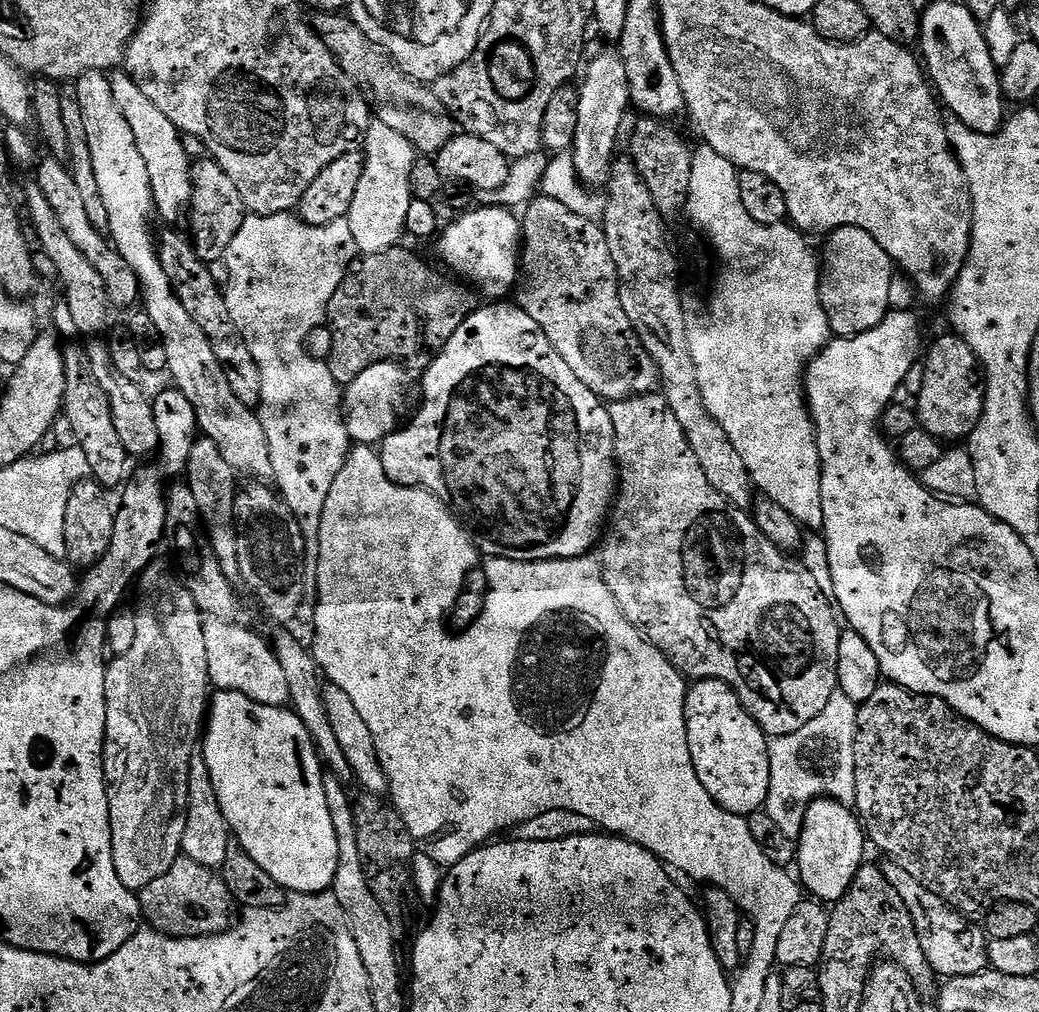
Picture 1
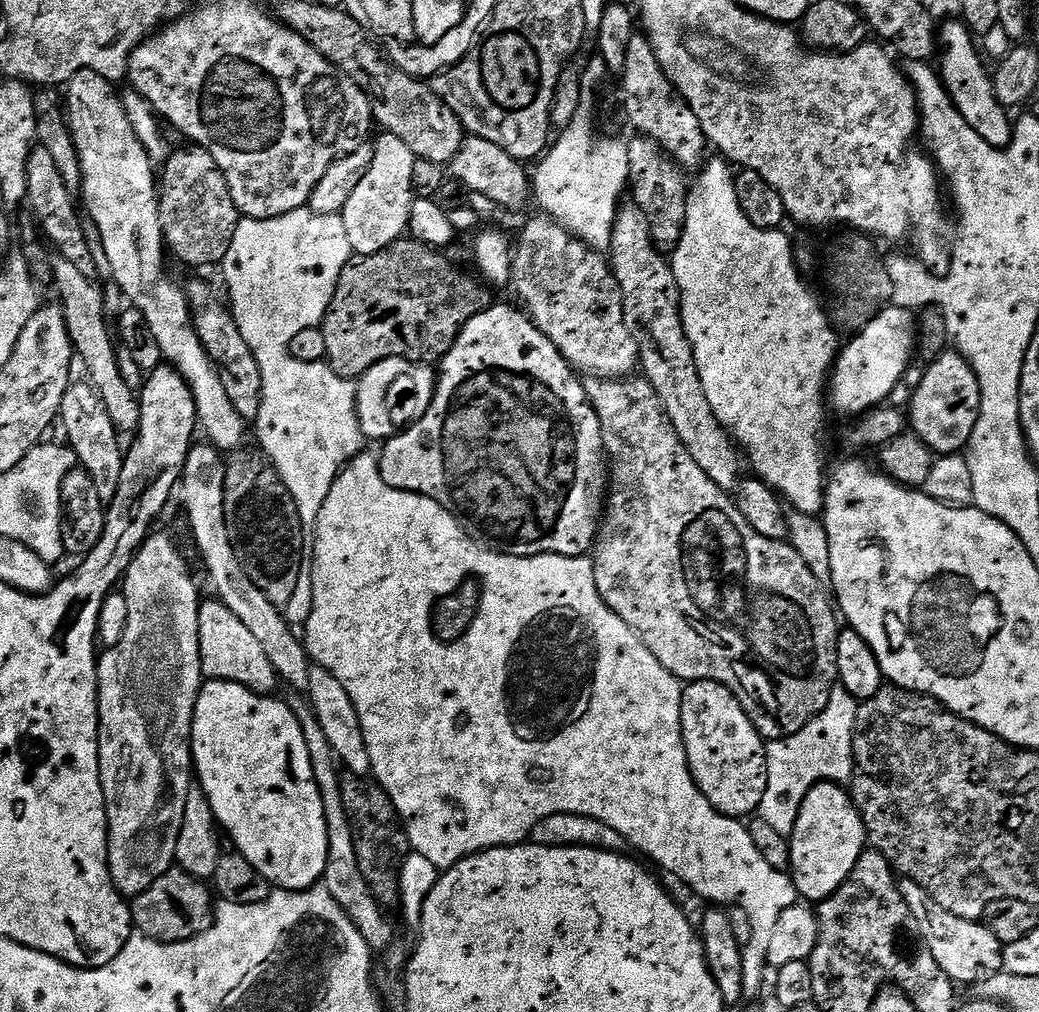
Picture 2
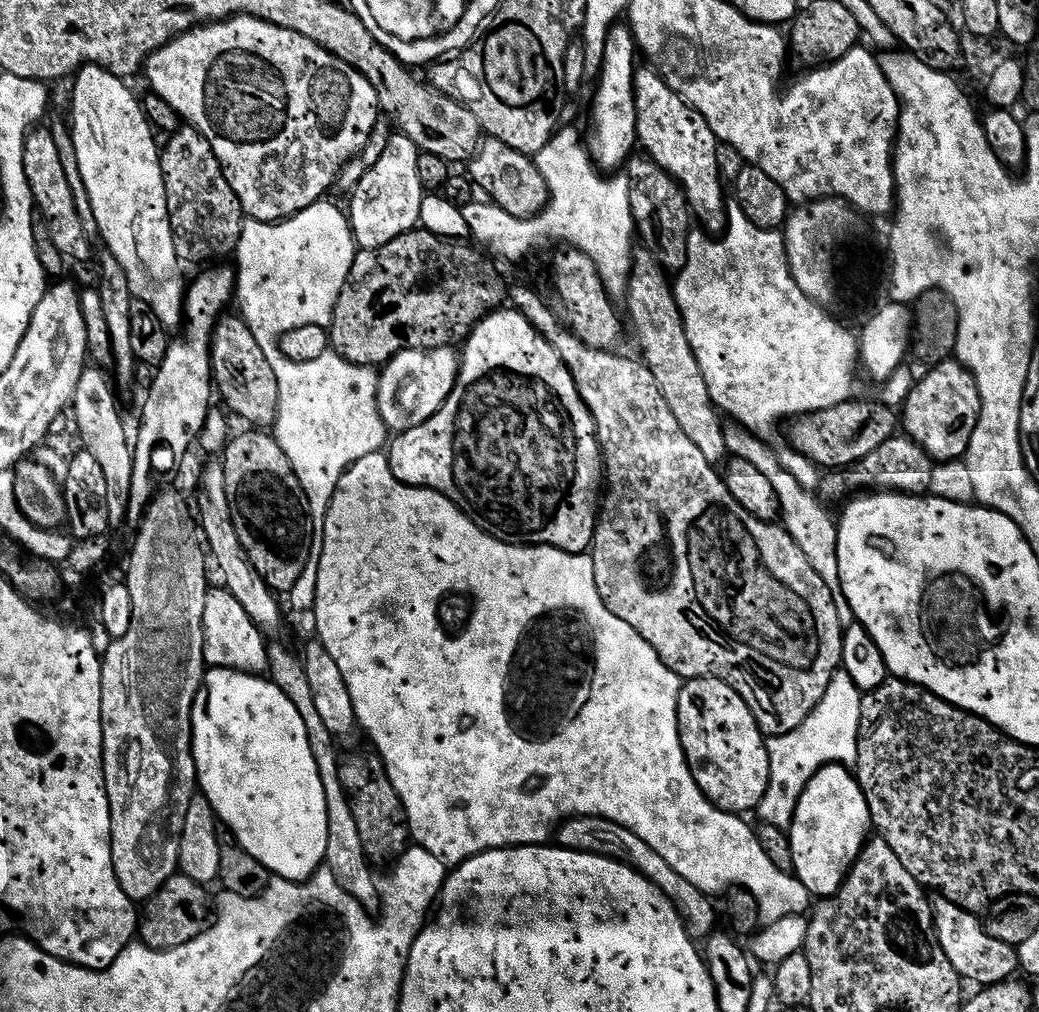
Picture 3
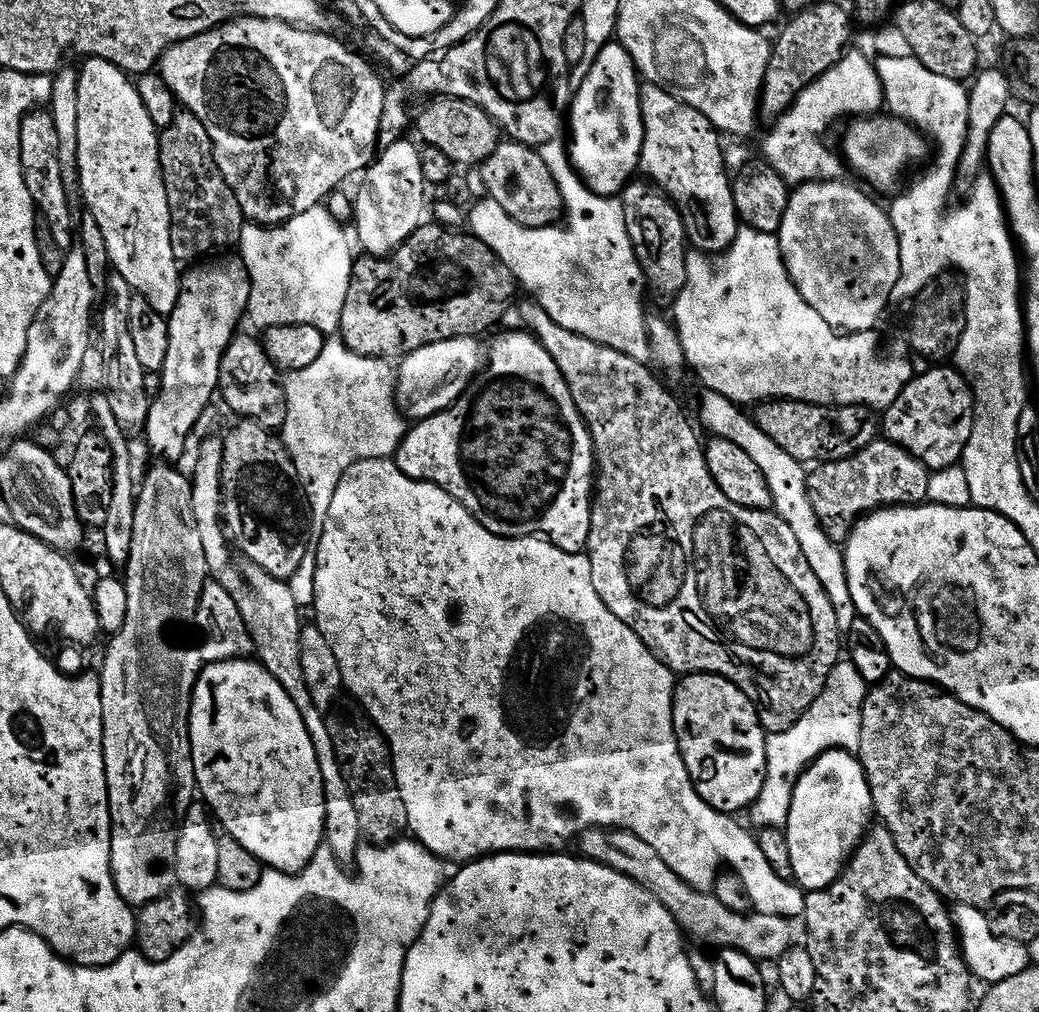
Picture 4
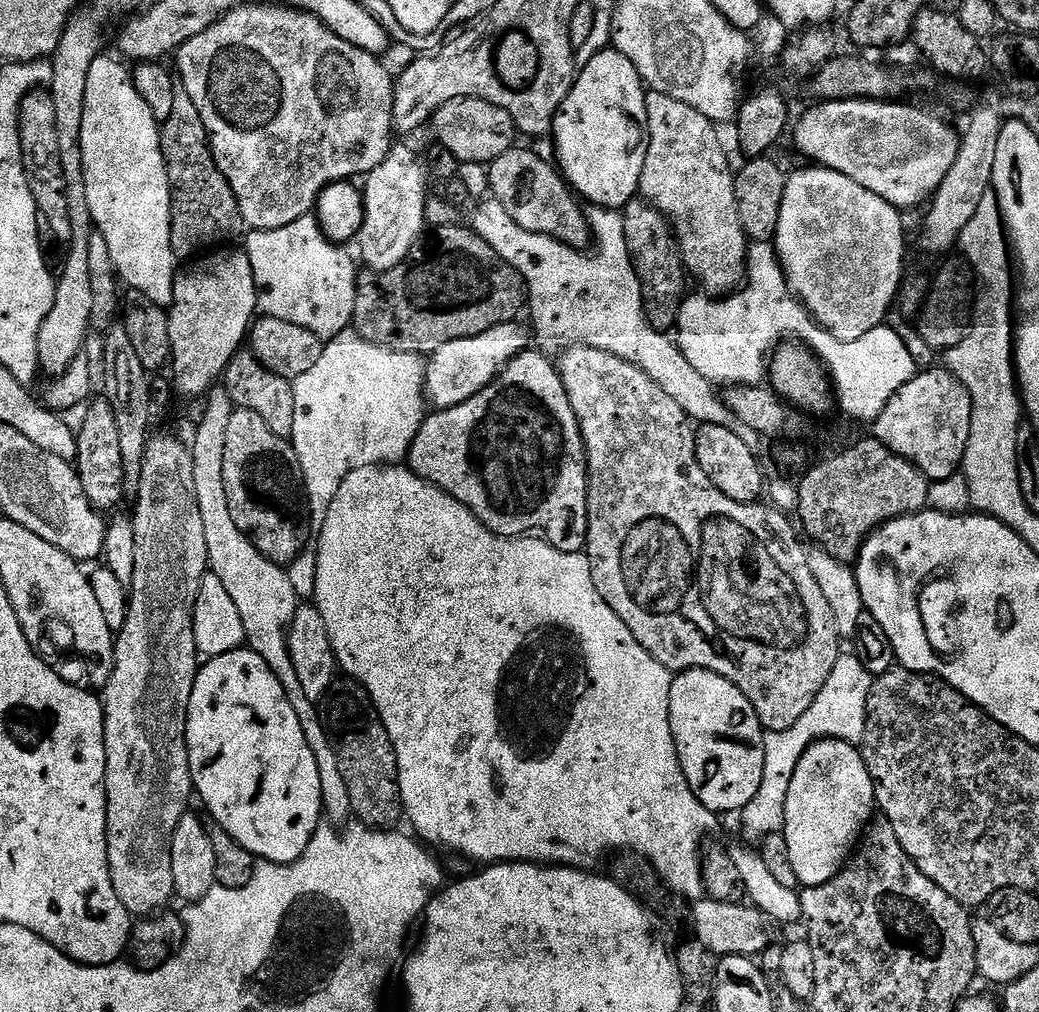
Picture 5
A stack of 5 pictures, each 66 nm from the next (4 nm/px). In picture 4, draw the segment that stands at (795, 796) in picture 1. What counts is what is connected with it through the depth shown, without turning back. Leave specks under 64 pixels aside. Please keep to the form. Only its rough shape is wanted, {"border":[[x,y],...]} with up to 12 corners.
{"border":[[850,662],[766,739],[750,815],[787,829],[798,778],[823,752],[859,753],[870,688]]}

